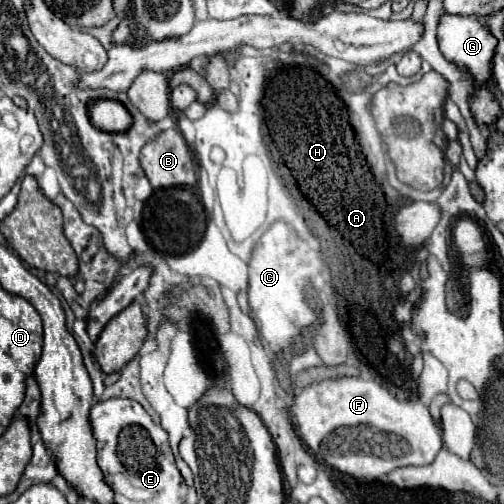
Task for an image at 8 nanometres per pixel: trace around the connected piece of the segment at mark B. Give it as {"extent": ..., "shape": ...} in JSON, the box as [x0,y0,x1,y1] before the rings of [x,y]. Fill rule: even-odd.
{"extent":[141,129,195,187],"shape":[[[167,129],[141,151],[141,167],[153,187],[195,185],[195,159],[179,129]]]}

